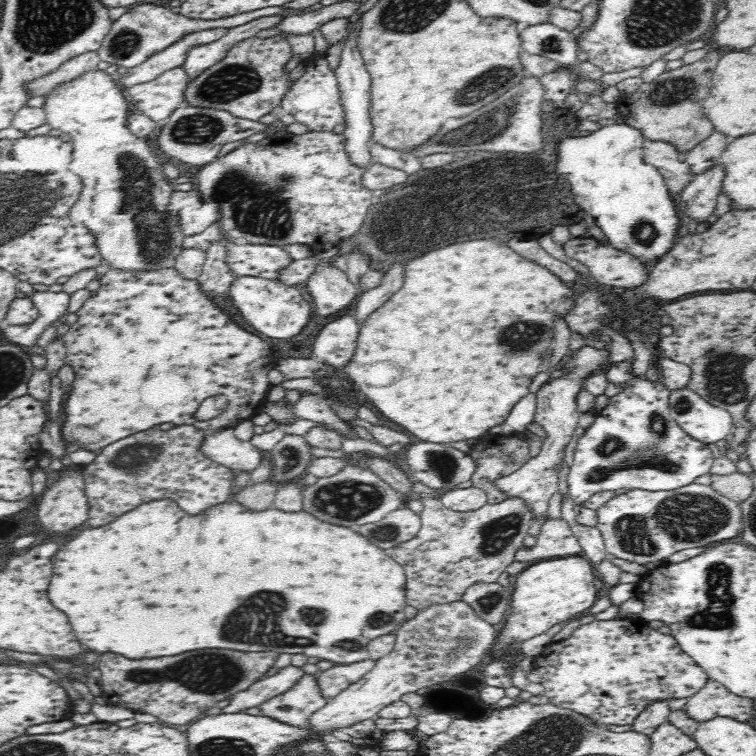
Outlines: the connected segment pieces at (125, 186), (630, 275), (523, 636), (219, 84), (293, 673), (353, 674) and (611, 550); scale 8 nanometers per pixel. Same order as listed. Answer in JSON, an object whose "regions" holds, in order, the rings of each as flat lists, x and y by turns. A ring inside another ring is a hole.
{"regions":[[[90,69,85,70,82,74,79,74,79,77,76,77,72,81,66,81,56,86,53,86,45,95,44,102,41,106,45,112,47,123,56,128,56,130,61,130,63,133,70,136,70,143,72,146,71,154,71,164,69,165,69,170,72,170,73,173,81,179,82,188,80,193,80,198,77,199,77,202,72,206,72,212,70,212,70,219,72,222,77,222,78,224,84,224,94,235,96,235,96,248,100,249,100,256,104,261,111,264,111,268,122,269,122,270,156,270,159,268,166,268,169,266,175,266,175,258,182,252,182,236,178,234,176,236,176,230,172,230,170,234,168,233,168,226,166,225,166,216,168,213,168,205,170,196,172,196,172,188,168,185,169,180,165,177,165,174,162,172,162,167,154,150,148,146,148,142,142,137,137,137,130,128,128,128,128,114,133,110,129,99,126,96,126,92,120,89,120,85,116,83,116,74,110,75,106,70,101,69]],[[588,236,570,239,564,244,566,256,582,262,588,267,590,276,600,285,609,286,613,289,640,289,649,282,649,270,642,260,630,253,617,249,614,246,602,245,600,241]],[[582,555,544,559,515,575,512,579,509,612,498,627,498,652,510,650,512,644,534,638,560,622,588,610,599,596,594,589,594,569]],[[278,35,268,38,256,36,246,38,246,40,238,42,236,46,232,46,220,62,210,66,208,70,204,70,202,74,189,82,185,98,189,100,189,105,192,106,224,109,230,111,235,117,256,121,271,110,280,108,281,100,290,86,286,81,288,74,284,73,284,66,288,64,291,56,292,47,286,38]],[[292,663,279,668,275,674,264,676,263,679,254,682,248,690,242,690,233,694,231,703,222,708,222,712,240,712,245,708,258,706,274,696,284,694,299,685,300,680,306,677,306,671,302,667,294,666]],[[368,659,352,664,336,663,327,670,320,670,314,676,318,689,320,689,320,696,327,701,336,698,337,694,359,682,368,671,372,670,374,665,375,661]],[[692,483,682,488,669,491,629,490,621,495,614,495,598,510,598,525,596,528,603,536,609,557,624,558,642,564,649,561,666,559,670,554,684,548,707,548,718,540,738,540,743,525,739,501,732,500,727,494,720,494,711,485]]]}

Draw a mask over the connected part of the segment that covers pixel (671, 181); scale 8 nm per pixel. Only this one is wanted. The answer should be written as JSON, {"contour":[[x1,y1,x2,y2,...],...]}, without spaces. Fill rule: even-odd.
{"contour":[[645,140,644,159,649,165,656,166,656,171,666,182,671,196,681,194,693,180,691,167,684,160,683,154,672,143]]}

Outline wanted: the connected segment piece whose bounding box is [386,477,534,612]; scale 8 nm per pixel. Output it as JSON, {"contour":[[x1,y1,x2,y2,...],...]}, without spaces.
{"contour":[[410,479,411,491,423,504,422,526,414,538,386,550,406,572,406,604,420,612,428,606,458,602,467,588,480,582,497,583,506,566,516,562,516,552,522,548,522,540,534,523,523,502,503,497,488,500,478,510,456,512,442,504,436,489]]}

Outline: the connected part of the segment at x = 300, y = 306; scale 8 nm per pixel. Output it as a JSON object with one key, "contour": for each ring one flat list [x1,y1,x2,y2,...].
{"contour":[[252,276,237,277,228,290,228,294,232,297,242,316,260,334,270,338,280,338,280,340,298,336,304,330,304,326,310,322,310,316,312,316,310,300,302,295,303,292,299,286,286,286,278,280,267,280]]}

